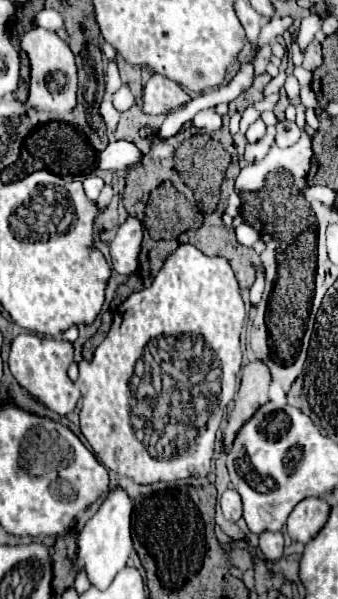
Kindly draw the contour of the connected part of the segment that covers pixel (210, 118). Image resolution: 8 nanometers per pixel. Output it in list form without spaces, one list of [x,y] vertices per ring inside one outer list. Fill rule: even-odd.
[[[207,108],[207,110],[201,110],[195,118],[193,118],[193,126],[205,130],[205,132],[213,132],[221,126],[221,116],[215,114],[213,108]]]

